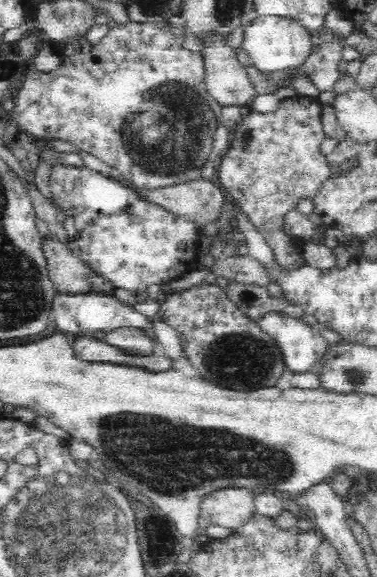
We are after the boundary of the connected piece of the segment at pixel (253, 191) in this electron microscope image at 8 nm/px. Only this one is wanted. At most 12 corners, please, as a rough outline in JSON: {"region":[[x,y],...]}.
{"region":[[285,93],[238,123],[219,184],[283,269],[282,216],[359,157],[321,151],[320,103]]}

